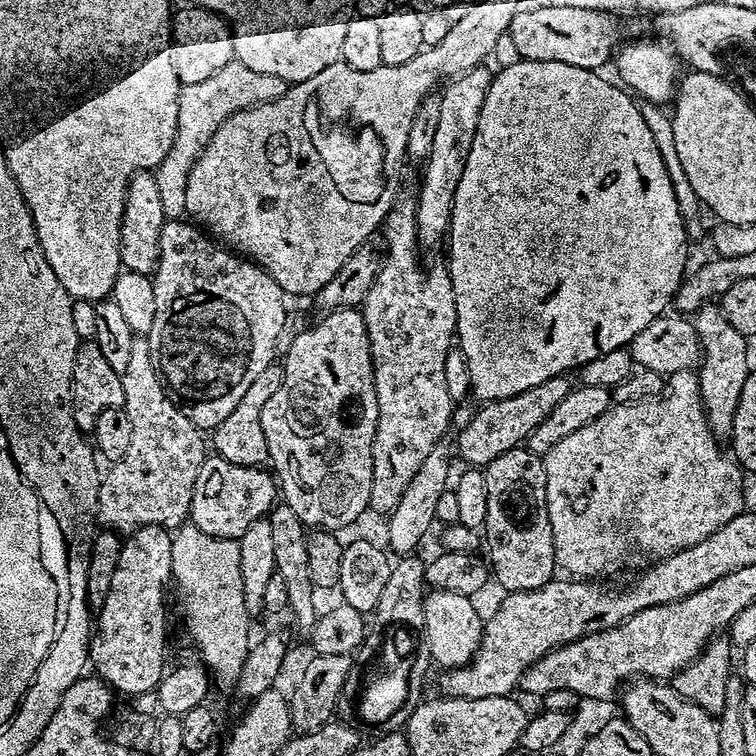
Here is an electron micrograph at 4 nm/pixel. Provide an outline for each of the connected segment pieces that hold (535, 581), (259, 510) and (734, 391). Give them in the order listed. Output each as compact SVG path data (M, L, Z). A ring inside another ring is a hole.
M510 446L495 456L483 471L486 478L486 522L484 523L482 532L484 535L484 546L488 548L490 558L488 562L494 580L504 588L503 591L524 592L527 589L538 589L542 587L548 580L553 579L555 575L554 568L558 563L556 547L554 546L553 531L550 527L549 512L546 506L546 474L543 473L542 462L539 455L535 452L522 450L518 446Z
M204 446L197 451L188 469L192 475L190 495L187 497L191 523L197 524L211 536L238 538L245 524L269 513L278 498L278 484L271 472L260 466L235 464Z
M709 302L702 305L697 312L691 313L690 319L696 331L696 337L700 340L702 353L698 365L698 377L704 417L708 420L709 430L714 437L728 438L732 435L734 410L738 406L742 386L750 371L750 365L748 365L749 341L741 332L730 326L730 322L725 318L724 309L719 303Z

